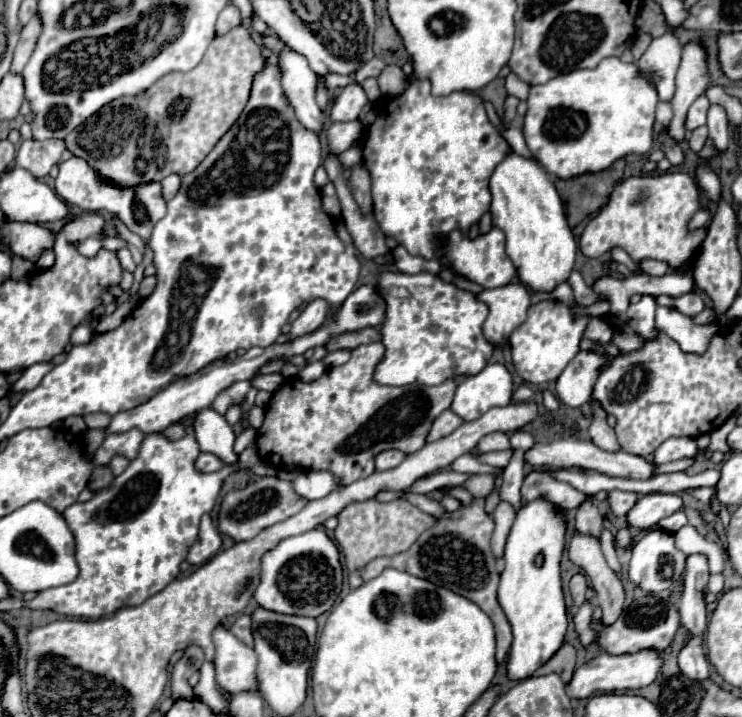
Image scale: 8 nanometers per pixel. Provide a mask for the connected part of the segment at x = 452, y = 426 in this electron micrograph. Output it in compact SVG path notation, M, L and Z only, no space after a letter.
M448 408L448 410L444 410L444 412L434 420L432 430L430 430L430 434L428 434L428 442L440 440L440 438L444 438L444 436L452 434L458 426L462 426L462 422L464 422L464 420L462 420L460 416L456 416L450 408Z

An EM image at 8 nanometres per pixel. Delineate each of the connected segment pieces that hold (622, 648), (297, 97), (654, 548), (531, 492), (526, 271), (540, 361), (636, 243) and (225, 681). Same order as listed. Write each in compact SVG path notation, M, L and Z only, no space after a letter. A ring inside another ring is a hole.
M642 596L646 600L632 600L632 604L620 614L620 618L606 626L600 634L594 632L590 628L590 602L584 602L580 606L580 610L576 612L574 616L574 624L576 624L576 632L580 634L582 638L582 644L590 644L590 642L596 642L606 654L632 654L632 652L638 652L638 650L644 650L644 648L654 648L654 650L666 650L680 626L680 614L678 614L678 608L664 600L664 598L658 598L658 596Z
M284 46L278 52L278 68L282 72L282 88L296 112L300 124L312 132L320 132L324 114L316 104L318 76L310 70L308 60L302 54Z
M664 530L648 532L632 550L632 560L628 568L628 578L644 592L668 590L682 574L686 564L686 554L674 546L674 536ZM662 558L668 558L674 566L672 580L662 578Z
M530 472L524 478L522 500L528 504L536 498L548 498L550 502L554 502L566 510L576 510L586 500L586 496L582 492L578 492L576 488L572 488L566 482L552 478L548 472Z
M512 152L510 156L506 156L504 162L496 166L490 178L490 192L492 192L492 208L490 208L492 224L500 228L506 236L506 254L512 260L514 268L518 270L520 282L528 286L532 292L554 292L558 284L570 278L576 258L576 240L566 222L564 204L552 184L550 174L536 160L526 160L516 152Z
M544 300L530 306L526 320L510 334L510 350L516 372L532 384L556 380L564 366L578 354L588 318L572 318L570 308L556 300Z
M666 172L666 174L656 174L656 176L632 176L614 186L614 192L608 204L600 210L596 218L588 222L580 238L580 250L588 258L598 258L606 254L612 246L620 246L630 254L634 262L654 258L654 260L666 260L670 268L676 268L676 270L688 268L694 262L698 248L706 236L704 228L698 228L696 232L688 230L688 222L698 212L698 208L700 208L700 190L694 178L684 172Z
M224 626L214 628L212 640L216 646L214 668L216 668L218 686L228 690L230 694L238 694L244 690L258 688L256 652L252 648L244 646Z

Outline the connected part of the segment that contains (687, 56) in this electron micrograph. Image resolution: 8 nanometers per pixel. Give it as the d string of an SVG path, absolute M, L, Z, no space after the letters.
M688 42L682 52L682 62L676 74L676 92L672 98L674 116L668 126L668 136L680 144L686 134L686 114L692 102L704 94L708 88L708 68L706 68L706 54L704 48Z

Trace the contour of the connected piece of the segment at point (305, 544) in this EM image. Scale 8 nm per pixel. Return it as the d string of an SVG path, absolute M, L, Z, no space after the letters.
M322 528L286 538L276 548L268 550L268 554L264 554L260 566L260 586L256 588L254 598L258 606L280 614L316 618L332 608L342 588L340 554L332 538Z

